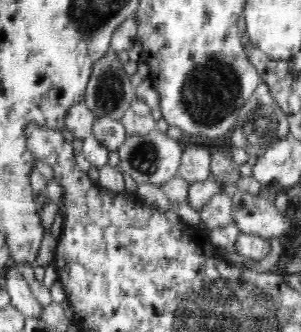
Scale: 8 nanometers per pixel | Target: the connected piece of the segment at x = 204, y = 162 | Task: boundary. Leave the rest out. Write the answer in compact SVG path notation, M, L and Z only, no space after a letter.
M186 144L177 169L178 177L187 183L202 181L211 175L210 150L202 145Z

